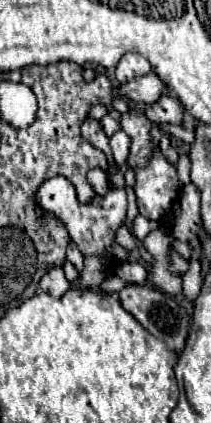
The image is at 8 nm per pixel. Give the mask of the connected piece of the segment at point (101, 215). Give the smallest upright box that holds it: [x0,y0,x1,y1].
[37,177,127,257]

